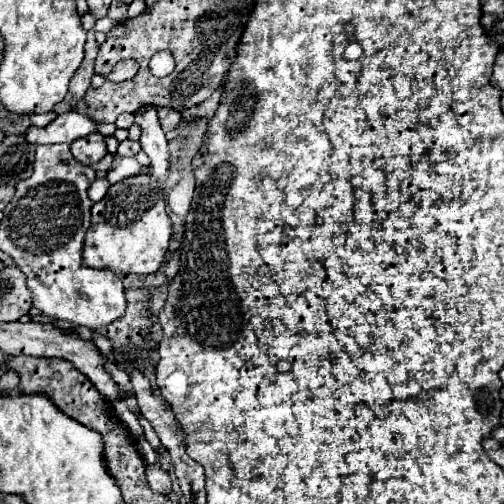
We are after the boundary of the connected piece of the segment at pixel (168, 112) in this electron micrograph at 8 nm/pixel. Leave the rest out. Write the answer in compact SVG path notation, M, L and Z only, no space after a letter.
M158 108L158 122L160 122L164 132L170 132L170 130L174 130L178 126L180 112L172 110L172 108Z

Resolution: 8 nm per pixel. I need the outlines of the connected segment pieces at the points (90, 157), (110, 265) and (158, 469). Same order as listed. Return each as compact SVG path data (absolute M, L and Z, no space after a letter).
M92 132L92 134L88 134L88 136L80 138L80 140L74 140L70 144L70 150L72 150L74 158L80 160L86 166L92 166L92 164L100 162L108 154L104 136L100 132Z
M150 174L130 176L112 184L106 196L92 206L92 224L84 240L84 264L112 272L152 274L158 272L168 252L172 222L166 212L162 188Z
M160 464L148 466L146 468L146 478L148 478L148 484L154 492L160 492L160 494L170 494L172 492L172 480Z

